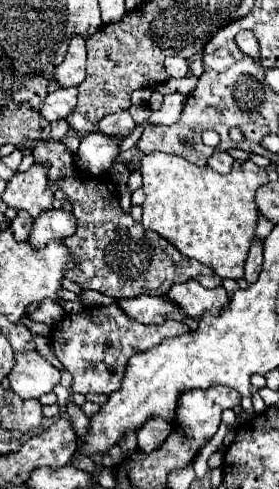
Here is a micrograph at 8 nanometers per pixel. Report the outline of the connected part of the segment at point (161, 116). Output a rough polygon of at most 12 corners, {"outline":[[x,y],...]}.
{"outline":[[166,95],[148,123],[172,125],[180,119],[184,95]]}

